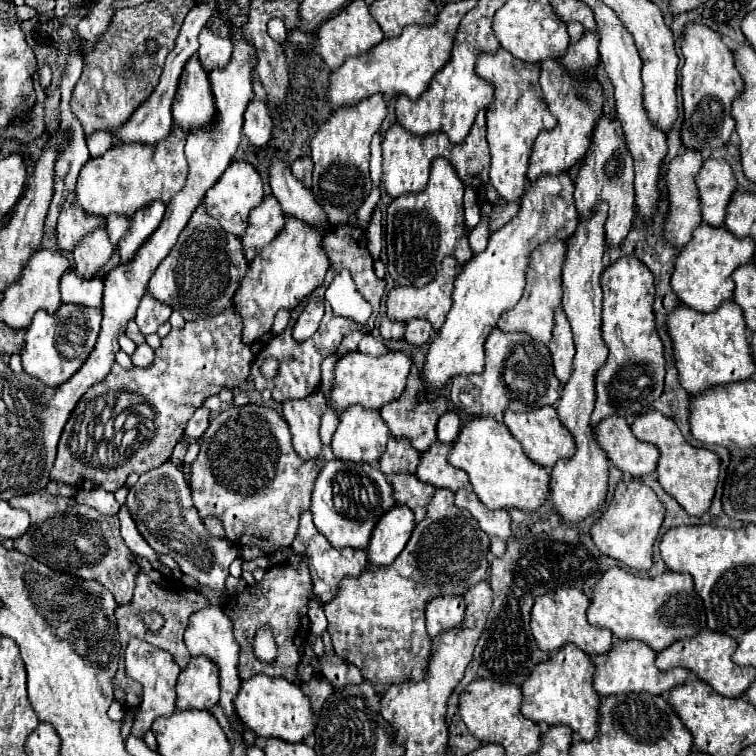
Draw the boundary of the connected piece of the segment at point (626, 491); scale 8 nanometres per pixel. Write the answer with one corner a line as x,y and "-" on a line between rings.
620,480
614,490
614,498
606,512
592,524
592,542
596,548
634,570
648,570
652,566
652,546
654,538
664,520
664,506
642,480

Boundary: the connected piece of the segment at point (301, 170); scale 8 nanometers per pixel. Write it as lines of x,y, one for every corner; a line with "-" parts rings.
308,156
298,158
296,162
293,162
291,172
306,188
310,188
310,182
312,182
312,160

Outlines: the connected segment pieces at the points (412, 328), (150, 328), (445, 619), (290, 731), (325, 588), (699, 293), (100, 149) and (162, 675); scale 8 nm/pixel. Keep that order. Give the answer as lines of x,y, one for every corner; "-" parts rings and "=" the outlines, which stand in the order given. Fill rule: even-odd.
420,318
418,320
408,320
406,330
404,330
404,342
420,346
420,344
426,344
432,334
434,334
434,330
432,330
430,322
424,322
=
146,292
144,298
140,300
134,320
142,334
154,334
160,324
168,322
170,314
172,314
170,306
166,306
164,302
158,302
150,292
=
434,596
426,604
426,628
430,638
440,630
456,628
464,620
464,598
462,596
=
252,676
244,680
234,698
234,710
238,722
244,728
252,730
258,738
282,738
286,742
302,742
314,730
314,714
308,706
308,698
304,698
298,684
292,684
286,678
=
308,510
304,514
300,514
300,528
298,528
296,540
292,542
292,550
308,560
308,570
310,570
310,576
314,582
314,592
324,604
336,596
336,586
340,584
340,580
344,576
356,576
356,574
364,572
364,568
368,566
364,550
332,548
330,542
324,538
324,534
320,534
316,530
316,526
312,524
312,514
308,514
=
700,224
692,240
680,250
676,258
676,266
670,278
672,290
680,298
680,302
696,312
712,312
716,310
722,302
732,298
734,282
732,282
732,272
740,266
752,260
754,254
754,244
752,238
738,238
730,234
726,228
714,230
712,226
=
92,132
86,136
86,146
90,150
90,156
100,156
108,150
108,134
106,132
=
130,638
128,646
126,646
126,654
124,654
124,664
126,664
126,674
130,674
130,678
134,678
136,682
142,684
144,688
144,696
142,696
142,704
138,708
138,714
134,718
134,726
132,726
132,734
136,734
138,738
142,738
152,722
158,716
168,716
176,710
176,678
180,674
178,664
172,660
172,656
148,642
142,642
138,638

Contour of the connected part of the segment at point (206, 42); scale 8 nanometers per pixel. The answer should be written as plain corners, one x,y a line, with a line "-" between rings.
202,28
198,42
200,42
198,58
200,58
200,64
202,64
204,70
214,70
214,68
228,64
228,58
232,54
230,40
214,34
208,28

